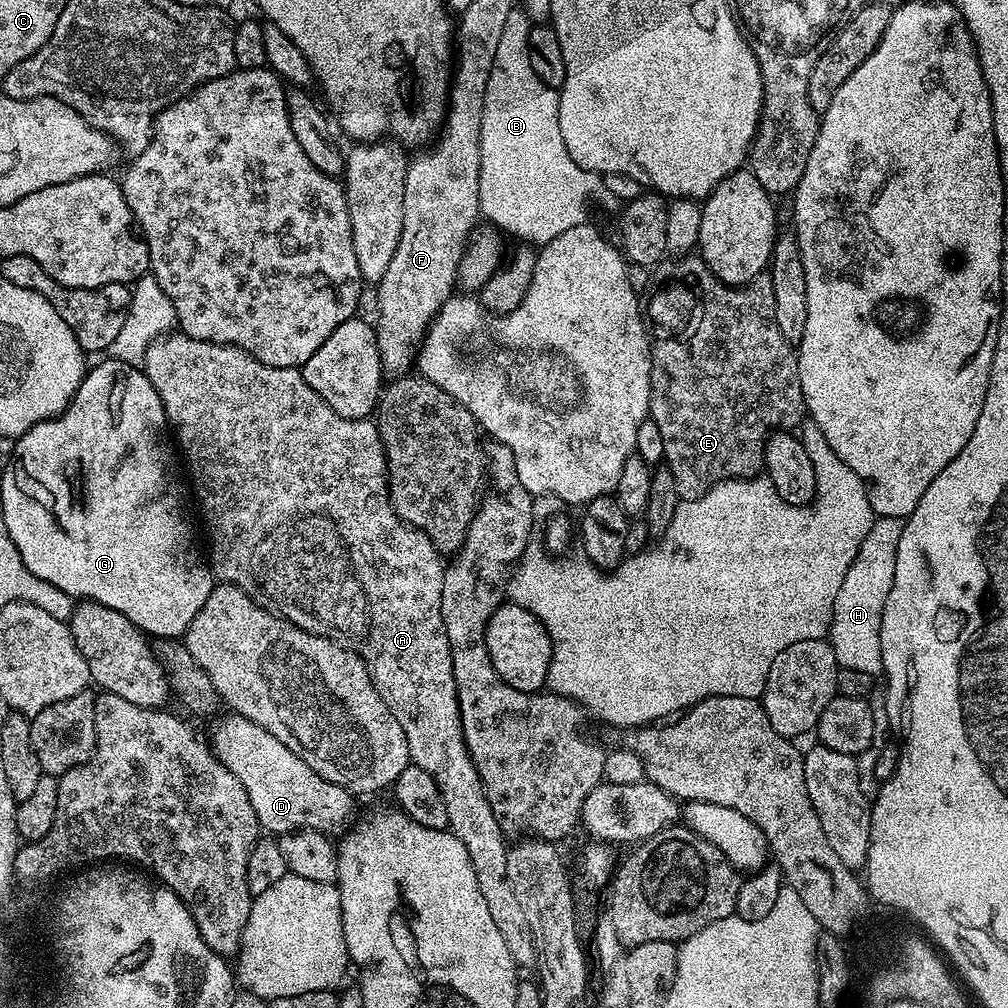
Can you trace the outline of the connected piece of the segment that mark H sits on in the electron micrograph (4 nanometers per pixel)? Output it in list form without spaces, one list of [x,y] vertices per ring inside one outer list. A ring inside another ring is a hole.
[[[882,516],[873,519],[870,534],[862,538],[862,546],[842,578],[838,598],[834,598],[834,614],[826,637],[834,650],[834,658],[841,668],[858,670],[873,678],[884,670],[880,631],[882,630],[882,610],[886,598],[890,598],[890,586],[894,586],[894,562],[898,554],[898,538],[902,538],[904,520],[899,516]]]

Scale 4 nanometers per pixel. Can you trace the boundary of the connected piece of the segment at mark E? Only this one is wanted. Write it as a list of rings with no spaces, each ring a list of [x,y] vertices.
[[[684,254],[659,265],[660,281],[656,284],[656,293],[646,300],[646,327],[650,333],[652,345],[652,397],[650,398],[650,419],[658,422],[658,431],[662,433],[664,464],[674,474],[674,486],[681,500],[702,498],[715,484],[724,480],[746,480],[750,476],[761,475],[764,467],[764,444],[777,430],[792,430],[805,419],[806,409],[802,382],[800,381],[800,357],[797,349],[778,330],[778,318],[774,318],[774,286],[772,277],[761,274],[749,284],[723,284],[696,254]]]

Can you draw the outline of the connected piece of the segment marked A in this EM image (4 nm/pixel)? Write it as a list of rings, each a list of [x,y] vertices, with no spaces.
[[[176,330],[169,335],[161,336],[152,342],[145,352],[144,361],[142,363],[144,373],[150,378],[150,382],[154,386],[154,390],[158,390],[158,398],[162,398],[162,406],[164,412],[168,416],[168,424],[176,431],[176,436],[180,439],[180,448],[184,451],[184,460],[188,463],[188,472],[192,475],[192,484],[196,487],[196,496],[200,499],[200,508],[204,511],[204,524],[208,527],[208,548],[206,544],[206,552],[210,557],[210,567],[212,575],[217,581],[232,584],[236,588],[241,588],[245,594],[252,599],[258,606],[262,606],[267,612],[272,612],[276,616],[282,617],[283,620],[288,620],[294,626],[298,626],[302,630],[306,630],[310,634],[318,634],[322,638],[334,641],[335,644],[340,644],[344,648],[349,648],[351,652],[357,652],[359,656],[364,659],[364,665],[368,668],[368,673],[372,679],[372,685],[378,690],[378,694],[382,698],[382,702],[386,702],[386,706],[390,710],[390,714],[394,714],[394,718],[398,718],[398,726],[402,726],[402,734],[406,734],[406,746],[408,747],[408,758],[413,764],[417,764],[422,770],[426,770],[426,774],[430,774],[430,778],[434,778],[434,782],[438,782],[438,790],[442,794],[442,802],[446,802],[446,814],[448,815],[448,828],[458,838],[458,842],[462,842],[462,846],[466,846],[466,854],[470,854],[470,866],[474,866],[474,878],[478,878],[478,890],[482,894],[482,899],[486,901],[487,908],[490,909],[490,918],[494,918],[494,926],[498,926],[498,934],[502,934],[503,940],[506,941],[506,947],[510,950],[510,958],[514,958],[514,962],[521,969],[531,969],[536,962],[536,951],[534,950],[534,934],[530,934],[530,925],[526,922],[526,913],[522,910],[522,906],[518,903],[518,898],[514,898],[514,886],[510,882],[510,878],[506,878],[506,858],[508,857],[509,845],[504,844],[506,834],[501,831],[500,823],[496,815],[490,810],[490,802],[484,793],[484,787],[480,781],[478,770],[474,766],[474,762],[468,753],[468,747],[464,744],[464,735],[462,734],[462,726],[460,725],[460,711],[458,710],[458,694],[454,686],[454,670],[450,662],[450,642],[446,638],[446,626],[442,622],[442,578],[444,577],[444,570],[446,567],[445,561],[442,559],[442,554],[430,542],[428,536],[424,532],[419,532],[416,528],[411,528],[409,524],[398,518],[398,514],[392,509],[392,503],[388,497],[388,459],[384,453],[384,447],[380,441],[380,429],[371,419],[365,418],[362,420],[351,420],[350,418],[342,418],[342,414],[338,414],[334,409],[327,404],[322,397],[320,397],[309,384],[306,382],[303,371],[299,368],[275,368],[274,366],[266,366],[262,362],[258,362],[258,358],[254,358],[250,354],[246,354],[246,350],[235,348],[233,344],[215,344],[214,342],[202,342],[198,338],[190,338],[184,335],[183,332]]]

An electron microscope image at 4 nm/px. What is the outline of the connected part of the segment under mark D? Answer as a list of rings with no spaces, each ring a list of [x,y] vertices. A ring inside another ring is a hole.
[[[228,714],[225,720],[219,720],[215,721],[217,724],[212,728],[210,747],[222,766],[226,766],[226,770],[230,770],[230,774],[242,782],[242,790],[246,790],[250,806],[254,806],[265,833],[307,830],[333,834],[349,827],[353,793],[314,774],[314,770],[310,770],[310,766],[306,766],[306,762],[302,762],[294,750],[282,746],[274,734],[262,730],[262,726],[250,722],[250,718]]]

